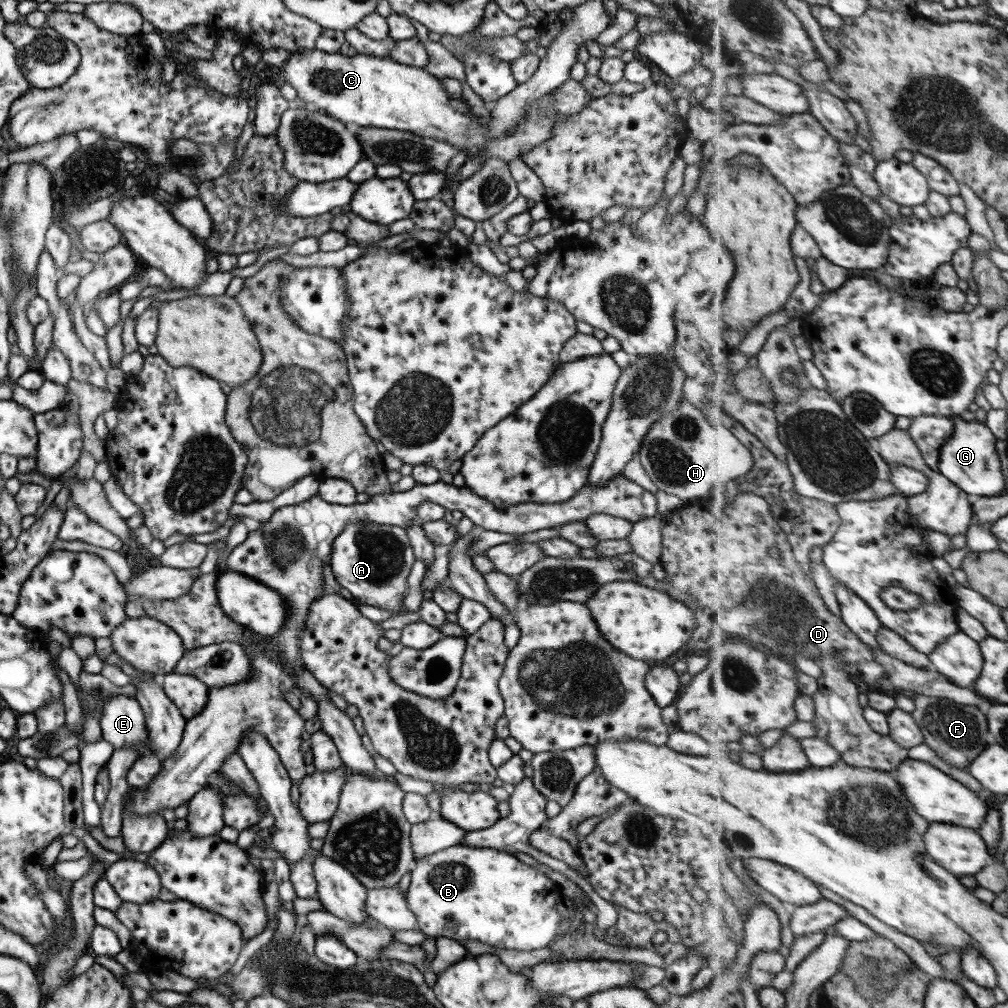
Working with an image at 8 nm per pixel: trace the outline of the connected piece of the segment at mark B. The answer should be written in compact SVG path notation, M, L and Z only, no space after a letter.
M455 845L415 860L408 876L405 904L417 920L416 929L429 937L479 940L495 948L525 952L547 947L557 933L567 932L567 925L571 923L561 922L555 910L555 903L559 903L556 885L537 868L501 850Z

